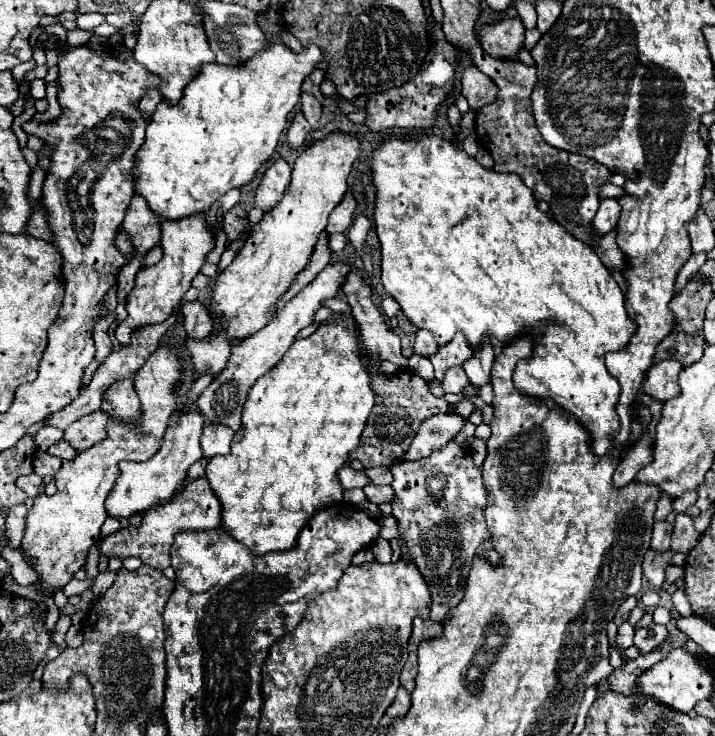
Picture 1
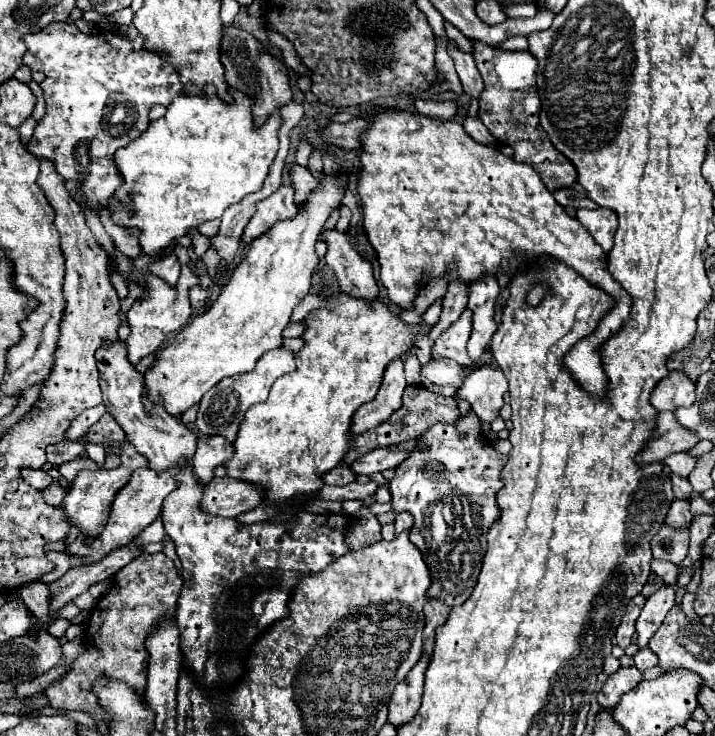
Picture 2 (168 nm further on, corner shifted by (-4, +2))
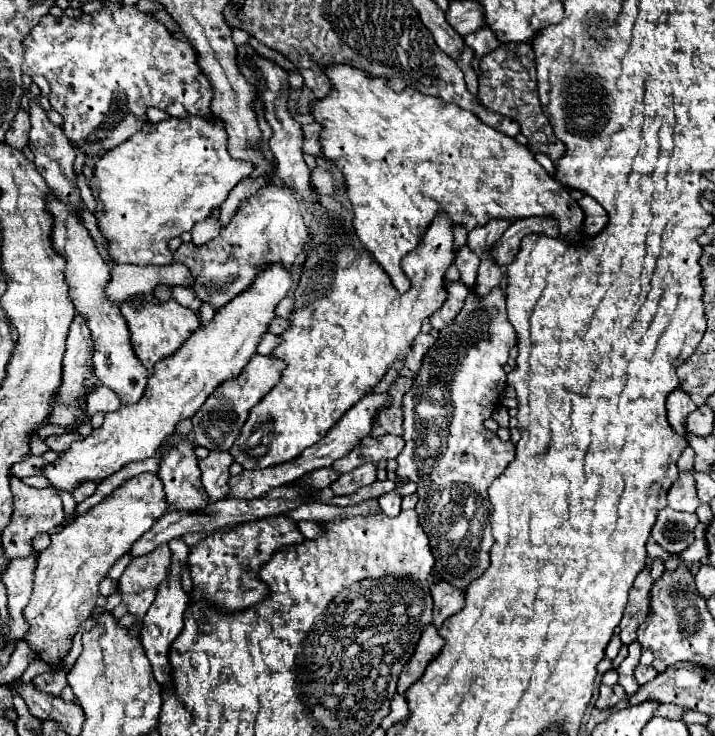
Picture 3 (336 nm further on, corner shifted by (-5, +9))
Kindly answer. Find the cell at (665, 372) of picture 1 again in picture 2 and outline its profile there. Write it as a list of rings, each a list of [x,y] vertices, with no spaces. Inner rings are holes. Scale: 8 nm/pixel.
[[[669,373],[653,391],[651,403],[657,411],[675,411],[695,403],[695,385],[685,375]]]

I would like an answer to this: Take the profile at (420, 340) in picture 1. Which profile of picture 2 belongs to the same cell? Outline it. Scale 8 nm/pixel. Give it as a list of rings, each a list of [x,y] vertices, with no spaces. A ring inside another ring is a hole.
[[[457,279],[457,283],[449,285],[445,301],[443,301],[441,321],[435,327],[431,327],[431,331],[429,331],[429,339],[431,341],[435,341],[437,335],[441,335],[441,331],[445,331],[445,327],[449,327],[451,323],[457,321],[457,317],[461,315],[461,311],[467,307],[467,295],[469,295],[469,289],[459,279]]]

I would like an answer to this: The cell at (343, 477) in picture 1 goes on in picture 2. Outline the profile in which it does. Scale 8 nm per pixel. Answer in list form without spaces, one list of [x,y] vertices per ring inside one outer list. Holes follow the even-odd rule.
[[[337,465],[337,467],[333,467],[333,471],[327,471],[323,475],[325,485],[347,485],[351,481],[355,481],[353,471],[349,471],[349,467],[345,467],[345,465]]]

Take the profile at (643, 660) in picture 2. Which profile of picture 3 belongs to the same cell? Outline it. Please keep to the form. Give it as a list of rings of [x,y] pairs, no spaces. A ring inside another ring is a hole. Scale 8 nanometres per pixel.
[[[638,664],[636,670],[634,670],[634,676],[636,676],[636,680],[638,680],[640,686],[646,684],[648,680],[652,680],[656,674],[658,674],[658,672],[654,670],[654,666],[644,666],[644,664]]]

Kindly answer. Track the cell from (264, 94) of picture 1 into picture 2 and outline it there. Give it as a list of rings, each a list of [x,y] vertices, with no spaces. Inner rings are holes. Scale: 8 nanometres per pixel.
[[[207,89],[207,99],[199,99],[199,97],[177,97],[175,103],[171,103],[171,105],[167,107],[165,117],[161,117],[161,119],[157,119],[157,121],[151,121],[149,127],[147,127],[147,131],[145,131],[139,139],[135,139],[135,141],[129,143],[127,147],[115,151],[113,161],[115,161],[117,171],[119,171],[121,177],[123,177],[123,185],[115,191],[113,199],[109,201],[109,207],[111,207],[111,211],[113,211],[111,219],[113,219],[113,223],[119,225],[119,227],[135,229],[135,235],[137,235],[137,241],[139,241],[139,247],[141,247],[143,253],[147,253],[147,255],[151,255],[151,257],[161,257],[163,251],[171,245],[171,241],[177,241],[179,237],[187,235],[191,229],[197,229],[199,225],[203,225],[205,221],[219,219],[229,205],[235,205],[235,203],[239,203],[245,195],[255,193],[255,191],[261,189],[261,185],[263,185],[263,181],[265,181],[265,177],[267,177],[267,173],[269,173],[269,167],[271,167],[271,163],[273,163],[273,159],[275,159],[275,155],[277,155],[277,147],[279,147],[277,131],[279,131],[279,125],[281,125],[281,115],[279,115],[279,113],[277,113],[277,115],[271,115],[271,117],[269,117],[269,123],[265,123],[265,127],[255,129],[255,127],[253,127],[253,119],[251,119],[249,97],[247,97],[247,95],[241,95],[241,91],[233,91],[233,89],[231,89],[231,93],[233,93],[233,97],[235,97],[235,103],[233,103],[233,105],[227,105],[227,103],[219,101],[219,99],[215,97],[215,89]],[[119,201],[125,203],[131,213],[119,213]]]

